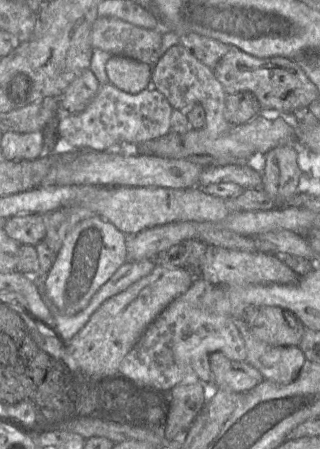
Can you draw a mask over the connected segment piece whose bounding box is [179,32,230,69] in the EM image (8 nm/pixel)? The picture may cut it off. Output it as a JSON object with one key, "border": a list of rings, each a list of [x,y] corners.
{"border":[[[193,32],[180,33],[179,45],[189,51],[199,62],[211,69],[230,49],[226,44]]]}

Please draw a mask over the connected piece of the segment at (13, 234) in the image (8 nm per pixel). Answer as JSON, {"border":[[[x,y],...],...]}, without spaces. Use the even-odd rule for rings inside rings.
{"border":[[[16,215],[3,220],[1,226],[6,235],[20,245],[35,246],[46,234],[44,215]]]}

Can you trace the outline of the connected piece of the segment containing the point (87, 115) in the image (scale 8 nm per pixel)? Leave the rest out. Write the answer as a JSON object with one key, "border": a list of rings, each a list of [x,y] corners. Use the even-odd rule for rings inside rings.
{"border":[[[110,83],[99,84],[96,95],[81,112],[59,114],[59,139],[65,140],[73,148],[96,151],[117,150],[120,146],[137,146],[170,133],[172,111],[173,108],[165,97],[155,89],[145,88],[138,94],[129,94],[117,89]]]}

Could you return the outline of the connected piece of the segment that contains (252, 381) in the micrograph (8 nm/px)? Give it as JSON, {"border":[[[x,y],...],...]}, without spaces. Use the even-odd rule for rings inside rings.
{"border":[[[220,352],[210,355],[212,384],[235,393],[251,390],[264,380],[262,374],[246,361],[233,361]]]}

